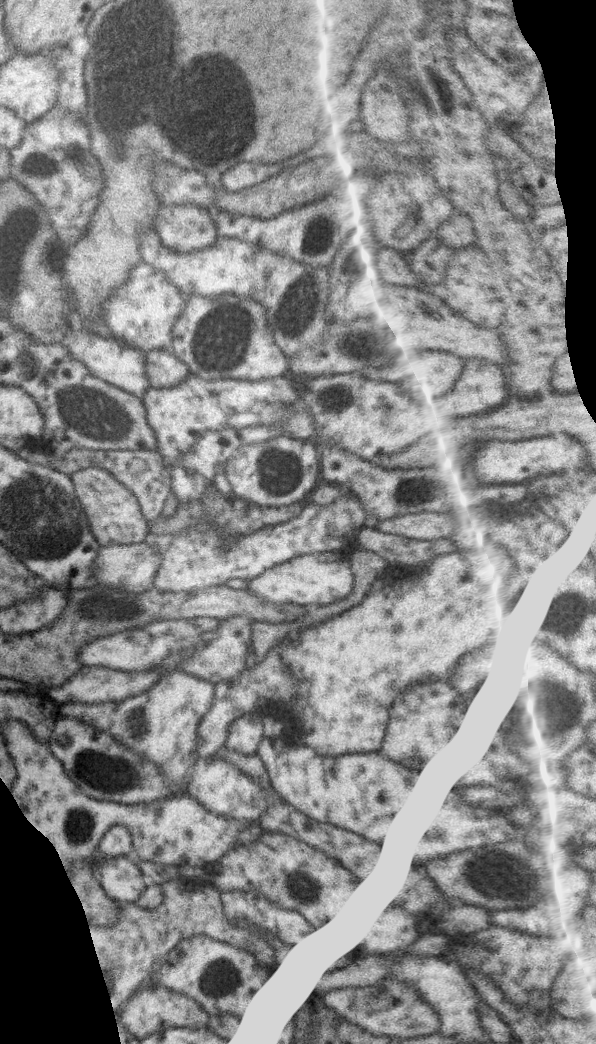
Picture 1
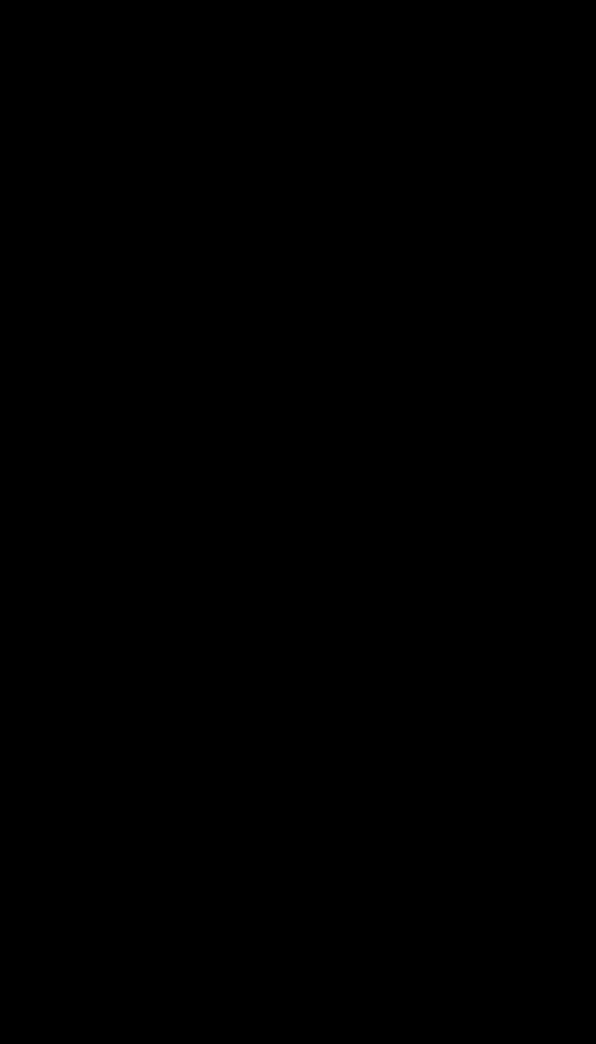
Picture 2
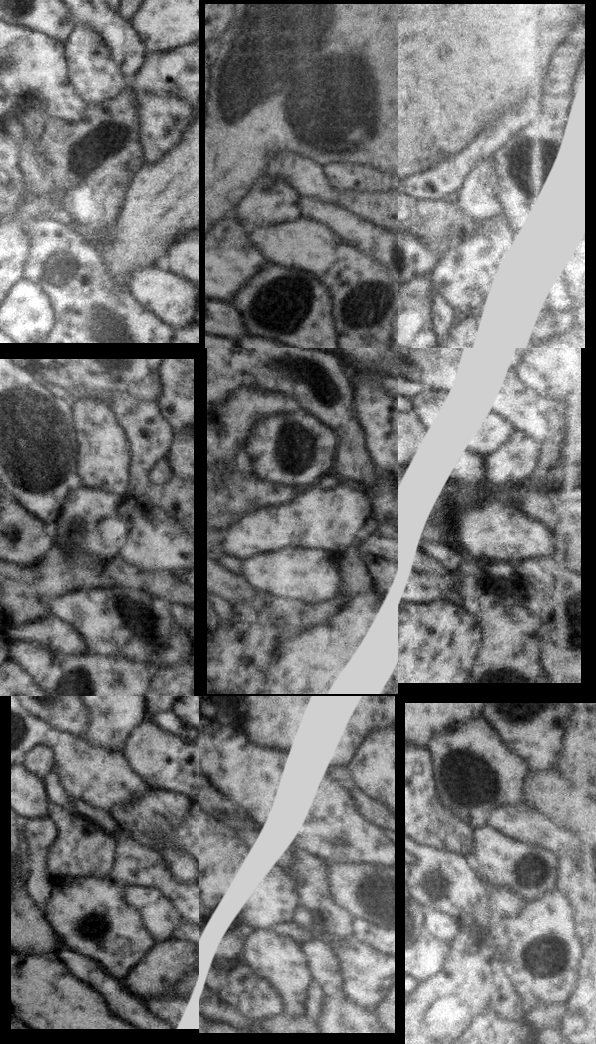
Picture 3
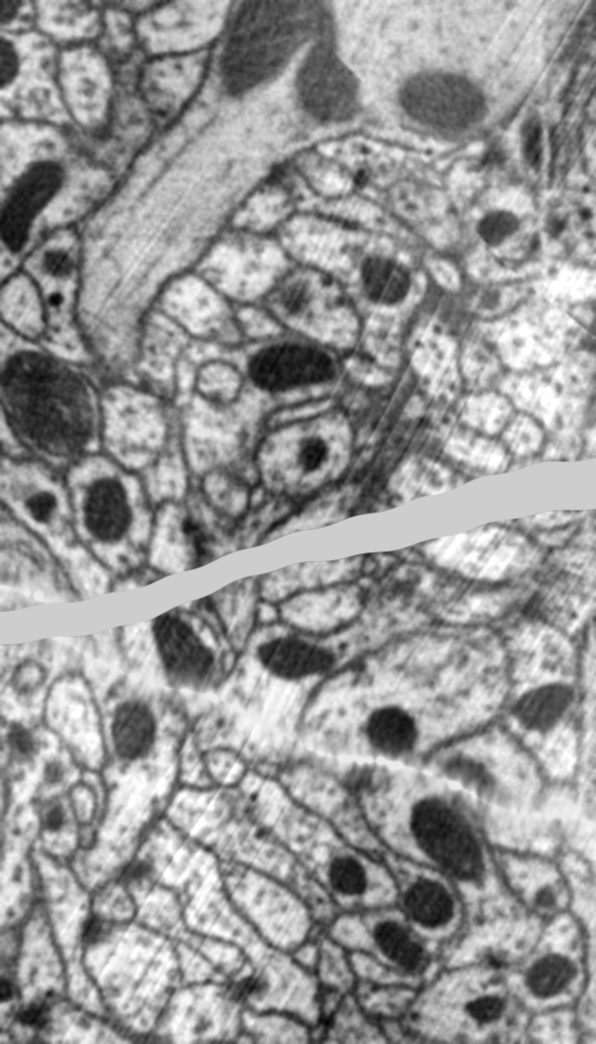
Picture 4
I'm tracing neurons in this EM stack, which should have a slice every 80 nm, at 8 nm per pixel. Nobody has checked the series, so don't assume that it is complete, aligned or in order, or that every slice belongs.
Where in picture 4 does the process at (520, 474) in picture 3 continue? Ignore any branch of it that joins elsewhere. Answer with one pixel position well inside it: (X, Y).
(524, 436)

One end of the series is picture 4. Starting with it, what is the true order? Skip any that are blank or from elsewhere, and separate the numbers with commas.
4, 3, 1

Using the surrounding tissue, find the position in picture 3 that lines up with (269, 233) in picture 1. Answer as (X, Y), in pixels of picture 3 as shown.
(359, 235)

